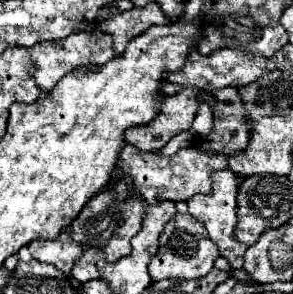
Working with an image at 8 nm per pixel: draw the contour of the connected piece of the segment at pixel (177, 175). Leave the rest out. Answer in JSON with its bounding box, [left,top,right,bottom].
[111,144,227,204]

